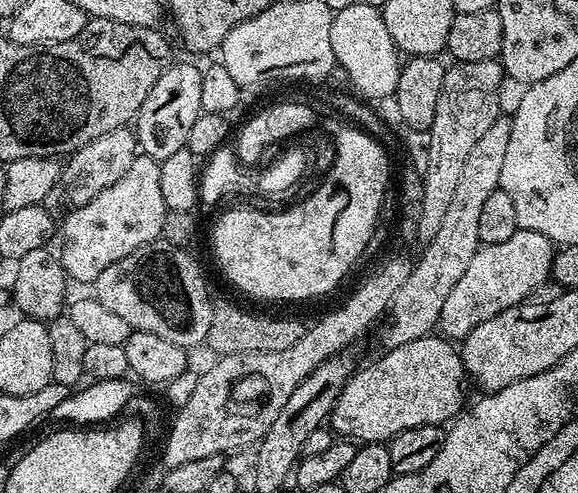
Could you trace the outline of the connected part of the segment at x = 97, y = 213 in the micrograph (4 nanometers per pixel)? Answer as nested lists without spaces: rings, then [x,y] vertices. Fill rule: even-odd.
[[[137,156],[133,160],[129,172],[125,172],[125,176],[121,176],[121,180],[117,180],[117,184],[109,184],[109,188],[105,188],[105,192],[97,192],[97,196],[93,196],[93,200],[89,200],[89,204],[72,210],[62,219],[61,261],[63,267],[67,269],[68,279],[75,281],[76,278],[79,282],[94,283],[95,278],[101,276],[101,272],[105,272],[105,268],[109,268],[109,264],[117,264],[117,260],[125,260],[125,256],[129,256],[129,252],[137,252],[137,248],[141,248],[145,244],[160,241],[163,238],[163,225],[167,211],[165,200],[161,197],[159,163],[154,158]]]

